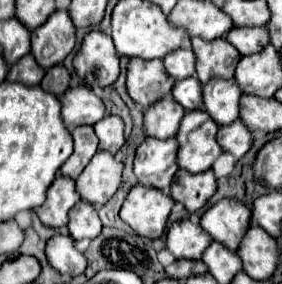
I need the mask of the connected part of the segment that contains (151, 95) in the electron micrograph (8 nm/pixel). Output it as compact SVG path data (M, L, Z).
M132 58L128 64L126 88L132 100L142 108L148 108L150 102L154 104L160 98L168 96L174 88L174 82L176 80L170 78L170 74L166 74L162 60Z

